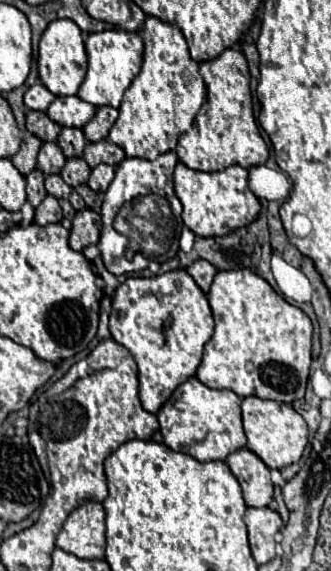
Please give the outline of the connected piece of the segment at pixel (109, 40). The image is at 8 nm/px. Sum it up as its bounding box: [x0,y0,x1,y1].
[77,29,143,109]

